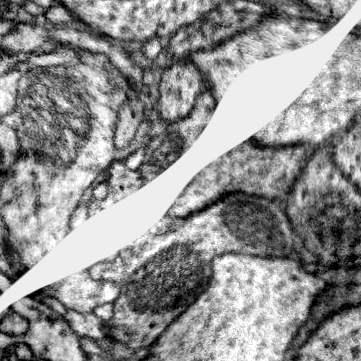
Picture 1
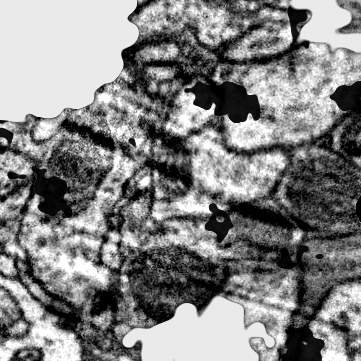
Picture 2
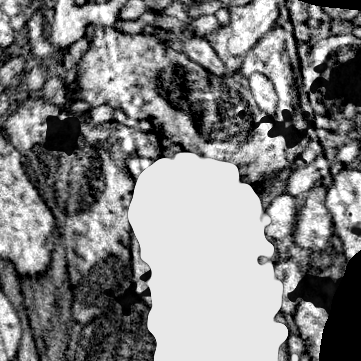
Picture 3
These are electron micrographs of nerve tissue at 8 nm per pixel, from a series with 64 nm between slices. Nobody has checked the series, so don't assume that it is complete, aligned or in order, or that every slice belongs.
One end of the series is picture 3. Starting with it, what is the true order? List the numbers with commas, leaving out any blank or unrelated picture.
3, 2, 1

